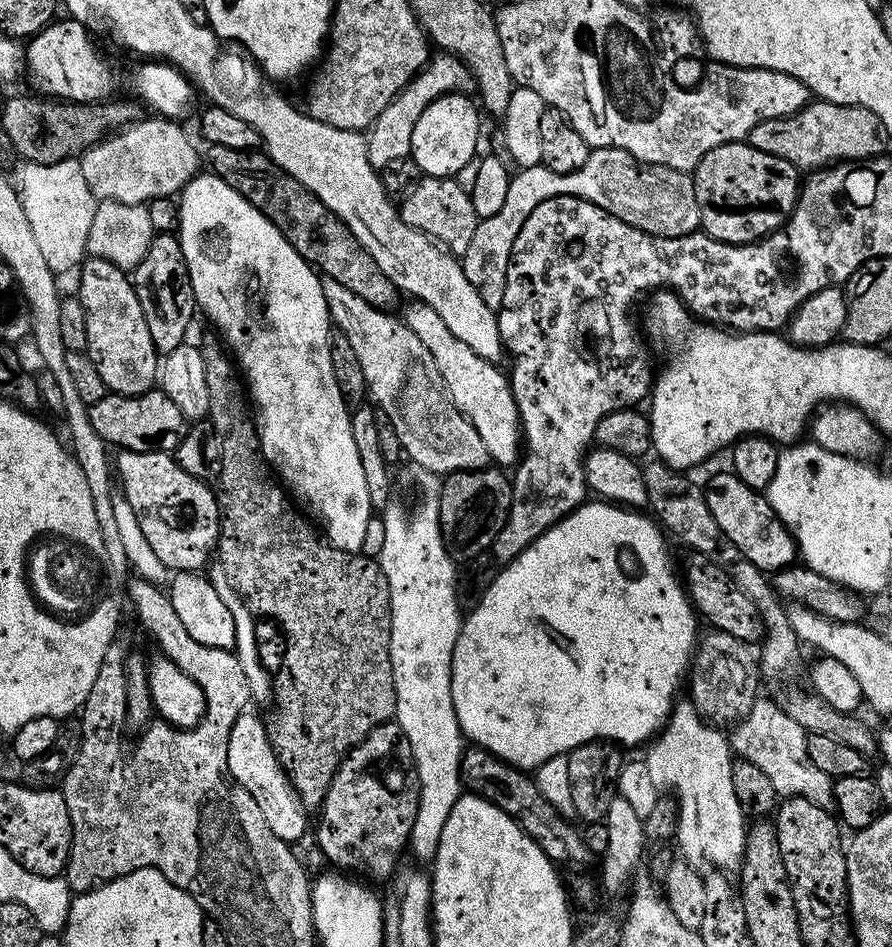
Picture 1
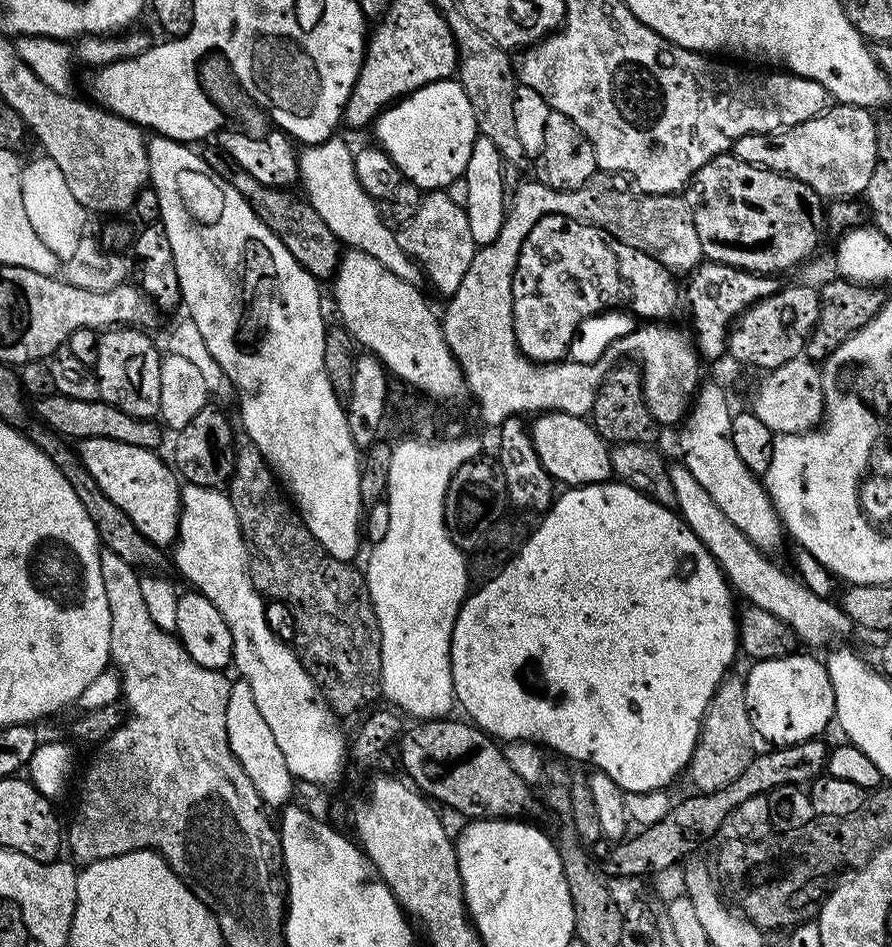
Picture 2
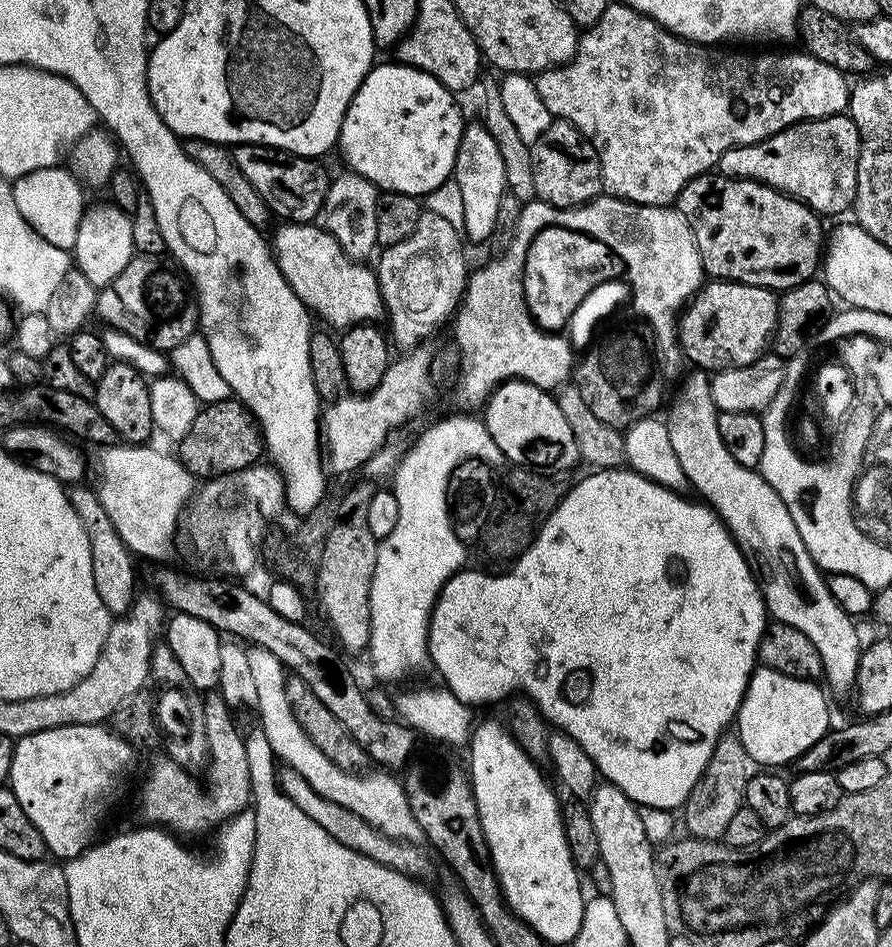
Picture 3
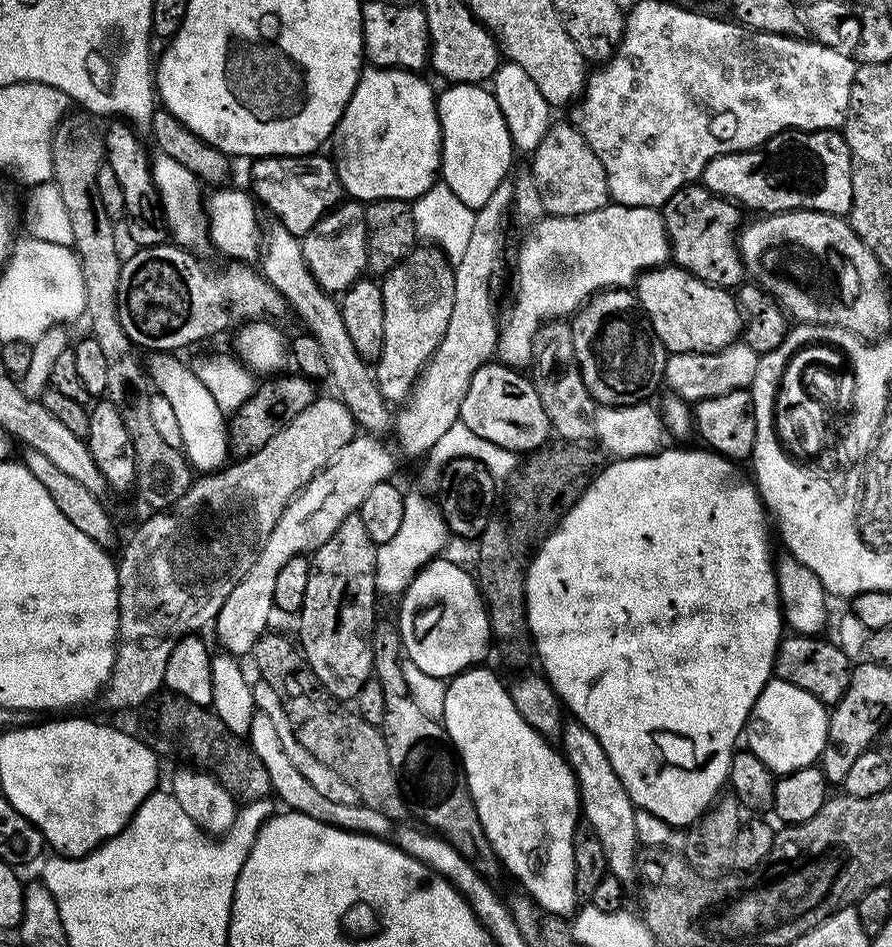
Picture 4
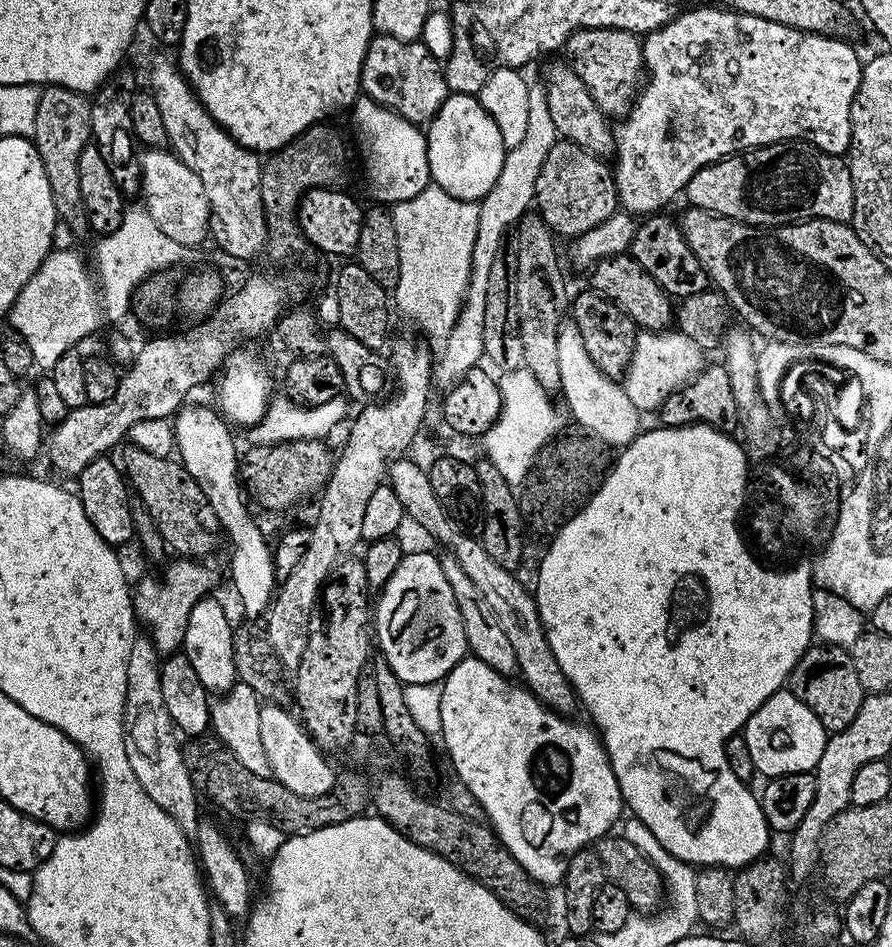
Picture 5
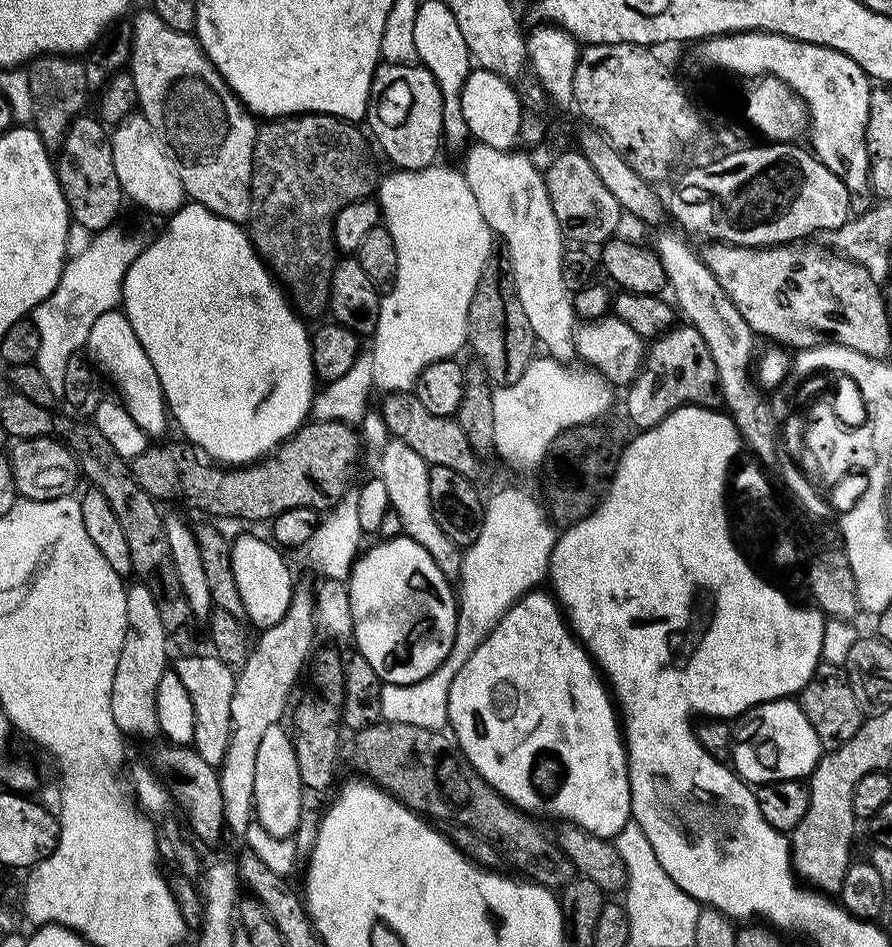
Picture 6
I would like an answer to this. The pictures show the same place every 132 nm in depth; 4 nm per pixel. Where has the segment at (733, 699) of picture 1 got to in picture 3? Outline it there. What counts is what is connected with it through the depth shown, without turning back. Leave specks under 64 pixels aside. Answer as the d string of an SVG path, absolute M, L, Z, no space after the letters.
M735 734L721 736L718 746L714 746L714 754L710 754L710 762L706 762L702 778L698 778L694 790L690 790L688 801L682 805L684 824L688 827L687 835L698 840L723 841L726 826L734 814L745 807L746 782L753 774L752 759L750 754L746 754L740 737Z

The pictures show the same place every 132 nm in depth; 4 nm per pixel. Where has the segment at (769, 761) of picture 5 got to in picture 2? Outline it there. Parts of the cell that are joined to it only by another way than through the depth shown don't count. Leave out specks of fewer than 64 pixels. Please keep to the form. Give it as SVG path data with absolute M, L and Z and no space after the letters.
M793 654L774 658L773 660L757 660L752 669L744 676L746 686L746 706L750 710L752 729L761 741L769 740L772 746L801 744L803 740L814 740L821 735L820 731L829 723L833 723L836 707L834 706L834 690L830 686L830 674L823 659L815 660L812 656Z

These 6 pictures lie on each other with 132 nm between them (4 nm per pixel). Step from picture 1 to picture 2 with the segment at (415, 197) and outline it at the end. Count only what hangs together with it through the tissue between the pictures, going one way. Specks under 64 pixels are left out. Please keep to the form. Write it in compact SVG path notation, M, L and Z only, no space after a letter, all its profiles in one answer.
M428 190L421 195L418 210L396 232L402 250L420 266L421 273L444 298L451 298L462 286L478 247L478 237L470 234L470 218L464 205L453 202L446 190Z

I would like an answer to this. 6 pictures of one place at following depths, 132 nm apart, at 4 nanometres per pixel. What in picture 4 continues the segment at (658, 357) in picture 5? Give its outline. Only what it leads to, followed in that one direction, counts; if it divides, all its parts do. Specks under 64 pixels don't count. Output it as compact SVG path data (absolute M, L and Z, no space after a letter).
M737 342L720 352L678 352L669 355L664 378L669 388L680 399L689 402L718 398L718 394L730 394L734 390L751 389L752 380L760 365L761 353L748 344Z

